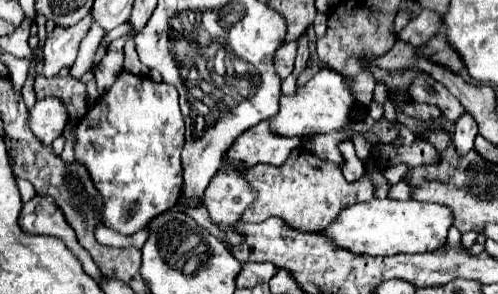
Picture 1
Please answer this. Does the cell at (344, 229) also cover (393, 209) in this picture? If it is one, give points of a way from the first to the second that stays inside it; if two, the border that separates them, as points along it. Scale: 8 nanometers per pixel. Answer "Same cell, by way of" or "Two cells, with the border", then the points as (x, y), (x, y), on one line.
Same cell, by way of (369, 214)

